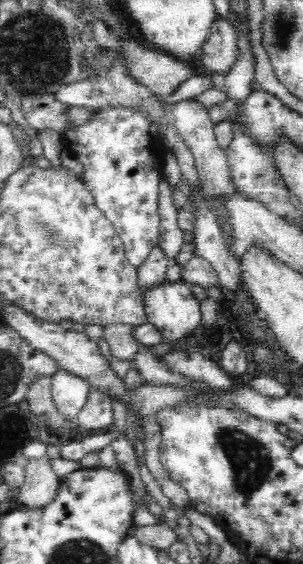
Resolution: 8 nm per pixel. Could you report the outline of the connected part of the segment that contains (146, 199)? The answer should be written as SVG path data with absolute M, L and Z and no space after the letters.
M142 79L137 80L137 85L142 94L135 96L135 101L110 101L97 108L88 108L91 115L87 121L77 127L66 125L61 142L83 165L81 185L119 235L128 262L138 268L160 240L159 183L165 175L165 156L171 151L151 135L153 113L150 104L156 95L143 87Z

